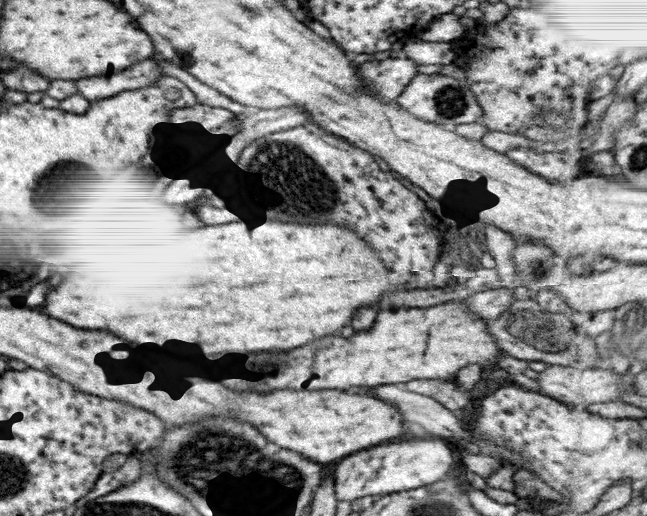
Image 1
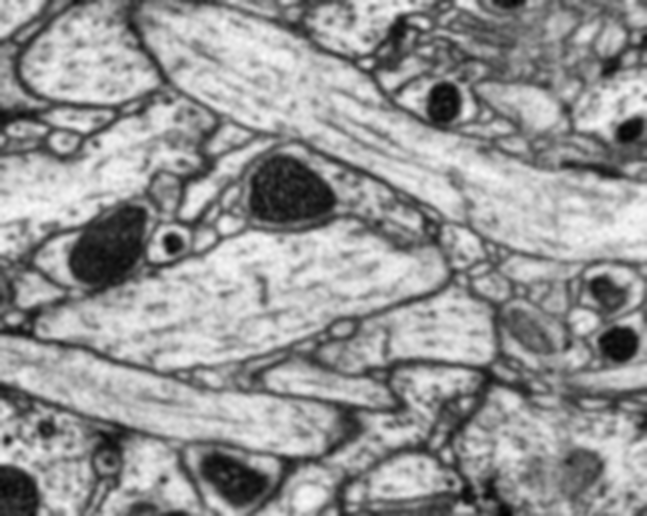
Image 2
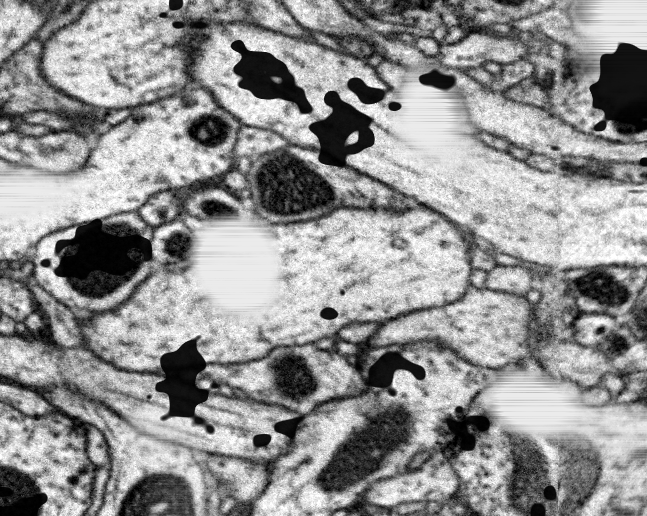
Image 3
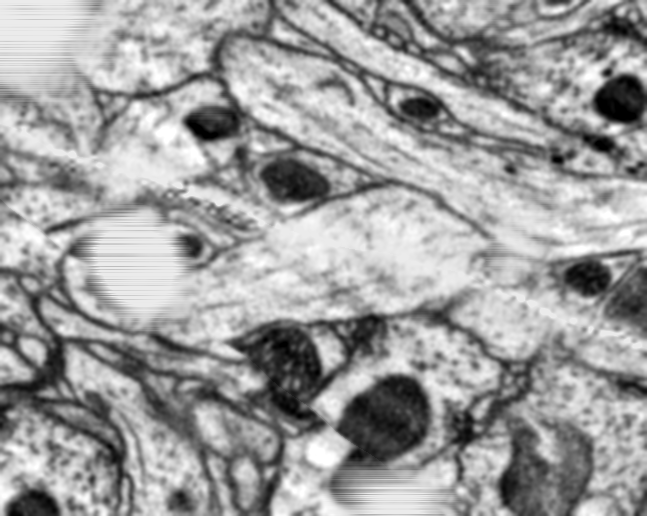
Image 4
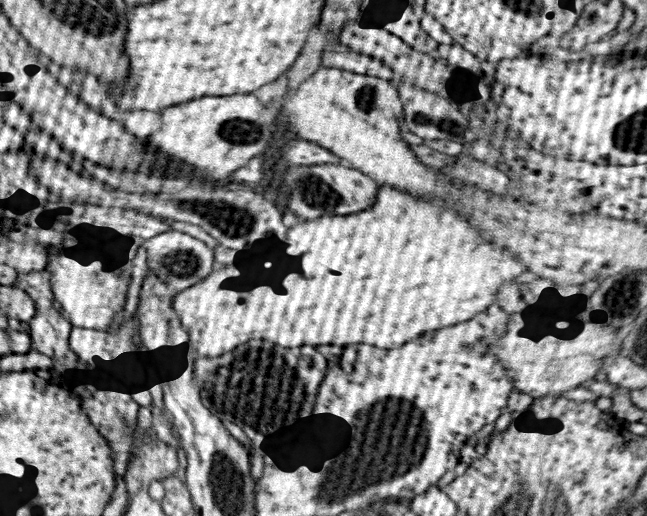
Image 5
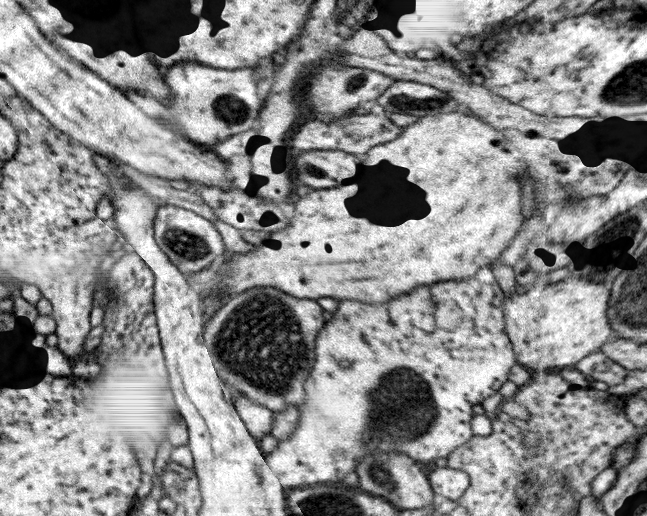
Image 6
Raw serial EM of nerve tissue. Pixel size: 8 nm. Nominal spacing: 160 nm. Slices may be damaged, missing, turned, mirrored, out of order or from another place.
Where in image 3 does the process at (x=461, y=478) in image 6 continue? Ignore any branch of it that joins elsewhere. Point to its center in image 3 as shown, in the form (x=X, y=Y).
(x=435, y=481)

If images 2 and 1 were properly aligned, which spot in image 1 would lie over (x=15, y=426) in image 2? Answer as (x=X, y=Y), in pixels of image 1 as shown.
(x=27, y=404)

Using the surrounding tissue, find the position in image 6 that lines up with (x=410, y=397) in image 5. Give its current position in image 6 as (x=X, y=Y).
(x=416, y=367)

